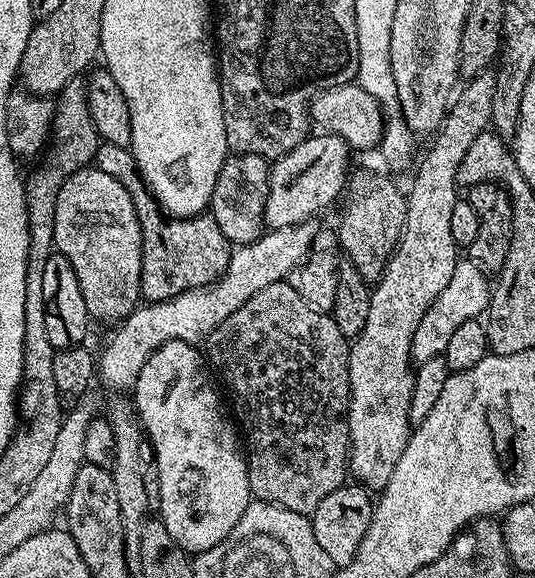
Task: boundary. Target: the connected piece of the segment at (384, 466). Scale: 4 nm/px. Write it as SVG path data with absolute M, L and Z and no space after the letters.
M486 71L480 73L478 77L468 78L466 85L469 86L465 90L462 88L450 104L449 112L445 114L440 129L432 138L433 146L426 151L422 161L420 158L416 166L417 174L413 177L413 186L410 187L409 193L407 189L405 226L401 232L401 240L397 242L397 249L387 263L384 275L372 286L369 295L371 311L367 314L367 327L363 327L361 334L349 347L349 473L357 476L358 478L354 478L370 491L380 491L387 487L387 479L391 479L391 471L395 471L395 463L399 463L409 442L411 432L409 408L415 372L411 364L413 356L411 345L415 327L419 327L419 319L427 315L427 307L431 307L431 303L439 299L439 291L443 291L451 275L455 275L459 247L451 236L451 211L459 199L457 193L459 163L463 163L467 147L471 147L471 143L475 143L475 139L479 139L479 135L490 128L493 119L496 76Z

